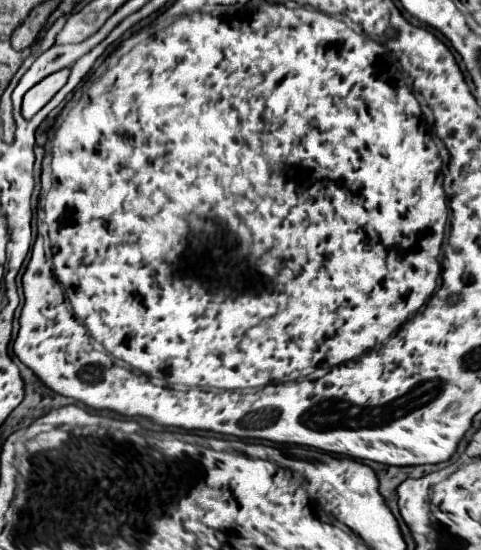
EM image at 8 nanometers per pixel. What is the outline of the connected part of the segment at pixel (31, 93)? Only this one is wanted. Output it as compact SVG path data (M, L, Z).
M64 68L64 70L58 70L58 72L50 74L50 76L46 76L36 86L32 86L24 94L24 100L22 100L22 116L26 120L30 120L42 106L46 106L50 102L50 98L66 84L68 74L70 74L70 70Z

